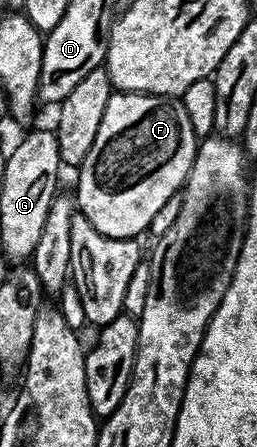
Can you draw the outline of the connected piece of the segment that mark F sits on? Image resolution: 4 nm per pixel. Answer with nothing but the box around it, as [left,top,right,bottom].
[76,91,199,240]

